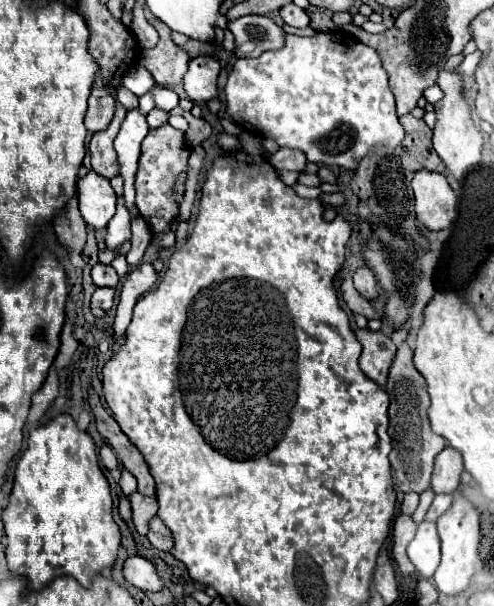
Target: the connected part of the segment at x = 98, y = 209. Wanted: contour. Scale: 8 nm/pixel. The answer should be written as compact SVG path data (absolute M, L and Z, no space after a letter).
M89 171L77 181L77 197L81 215L93 229L103 229L115 215L117 195L113 193L109 179L97 175L95 171Z

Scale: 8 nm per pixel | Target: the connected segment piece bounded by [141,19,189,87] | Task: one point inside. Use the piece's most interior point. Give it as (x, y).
(167, 63)

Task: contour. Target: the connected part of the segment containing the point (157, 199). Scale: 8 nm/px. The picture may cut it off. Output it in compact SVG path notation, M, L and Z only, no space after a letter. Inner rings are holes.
M169 123L149 129L139 157L139 169L135 173L135 191L137 191L137 209L143 221L149 225L151 233L165 231L179 215L179 203L175 201L175 181L185 171L189 159L189 145L185 135L173 129Z

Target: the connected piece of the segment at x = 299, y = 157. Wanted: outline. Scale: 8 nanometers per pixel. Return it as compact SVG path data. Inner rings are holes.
M279 149L273 157L271 157L271 165L275 169L289 169L289 171L297 171L297 173L303 173L305 171L305 165L307 165L307 159L301 151L297 149Z

